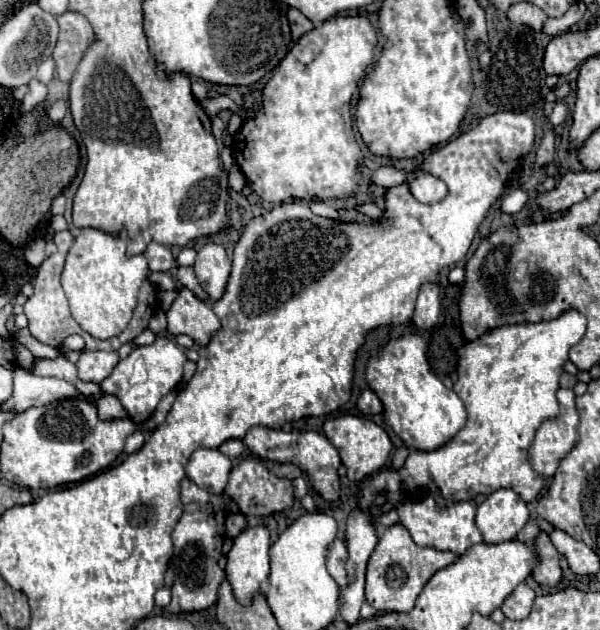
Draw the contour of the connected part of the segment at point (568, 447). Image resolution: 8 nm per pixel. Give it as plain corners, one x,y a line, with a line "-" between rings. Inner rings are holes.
559,390
557,392
561,414
555,420
543,422
543,426
537,430
535,440
531,444
531,462
533,468
541,474
551,478
559,462
575,448
579,436
577,436
577,424
579,414
575,408
575,394
573,390

